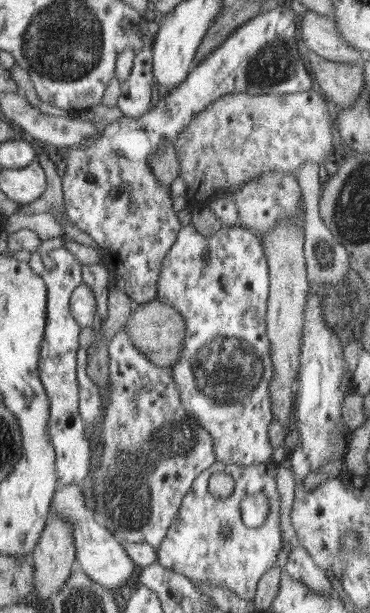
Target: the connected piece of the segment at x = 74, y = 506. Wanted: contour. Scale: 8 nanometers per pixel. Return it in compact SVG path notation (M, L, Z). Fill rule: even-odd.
M79 484L62 486L53 500L53 512L50 516L65 516L74 530L74 543L77 546L76 568L88 579L110 590L123 586L134 574L134 559L130 559L122 544L116 542L111 530L99 521L97 514L85 503L82 487Z

